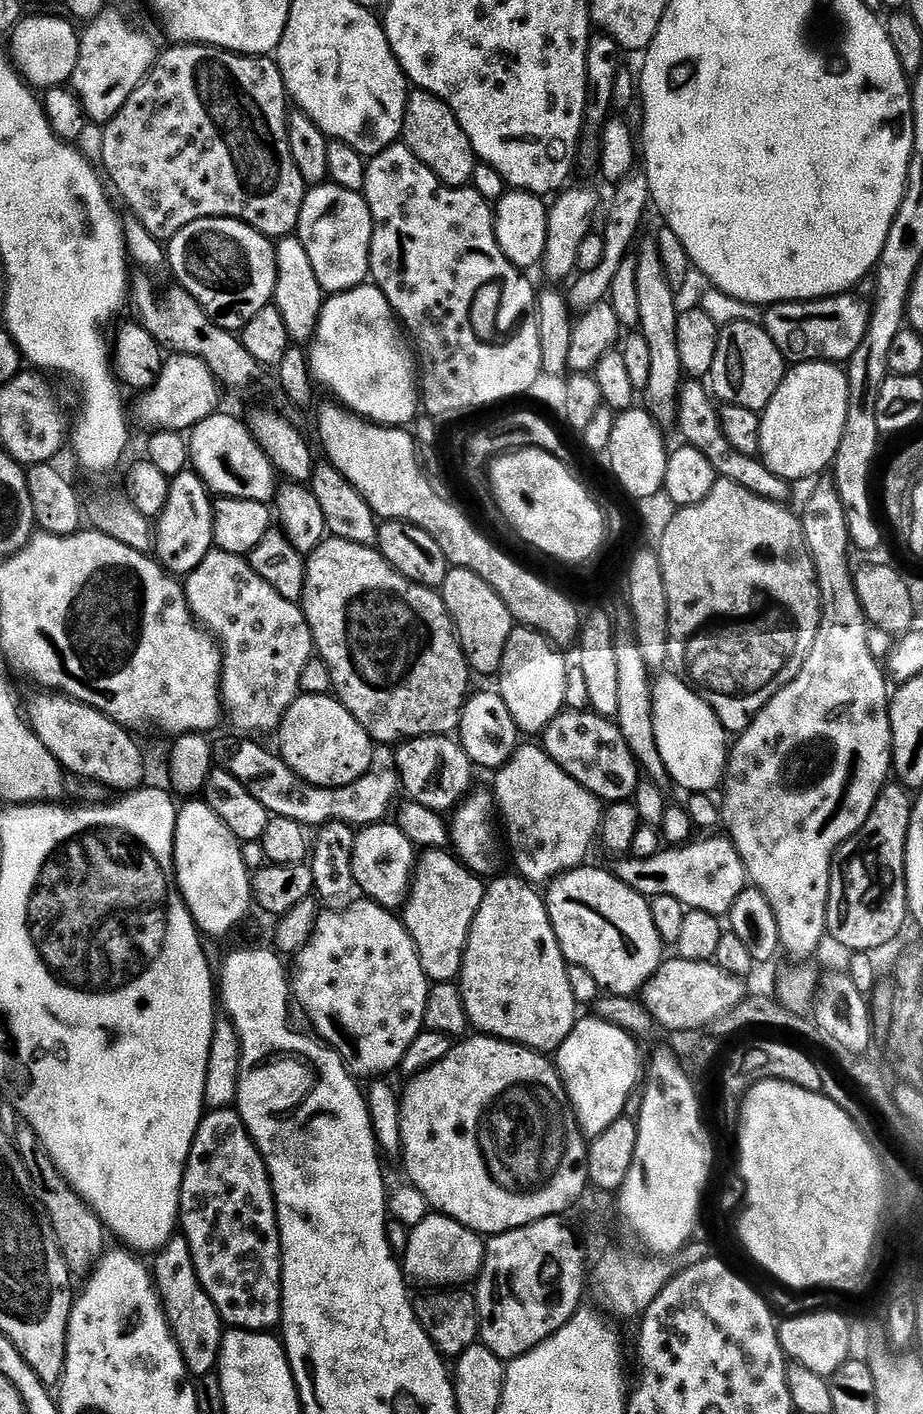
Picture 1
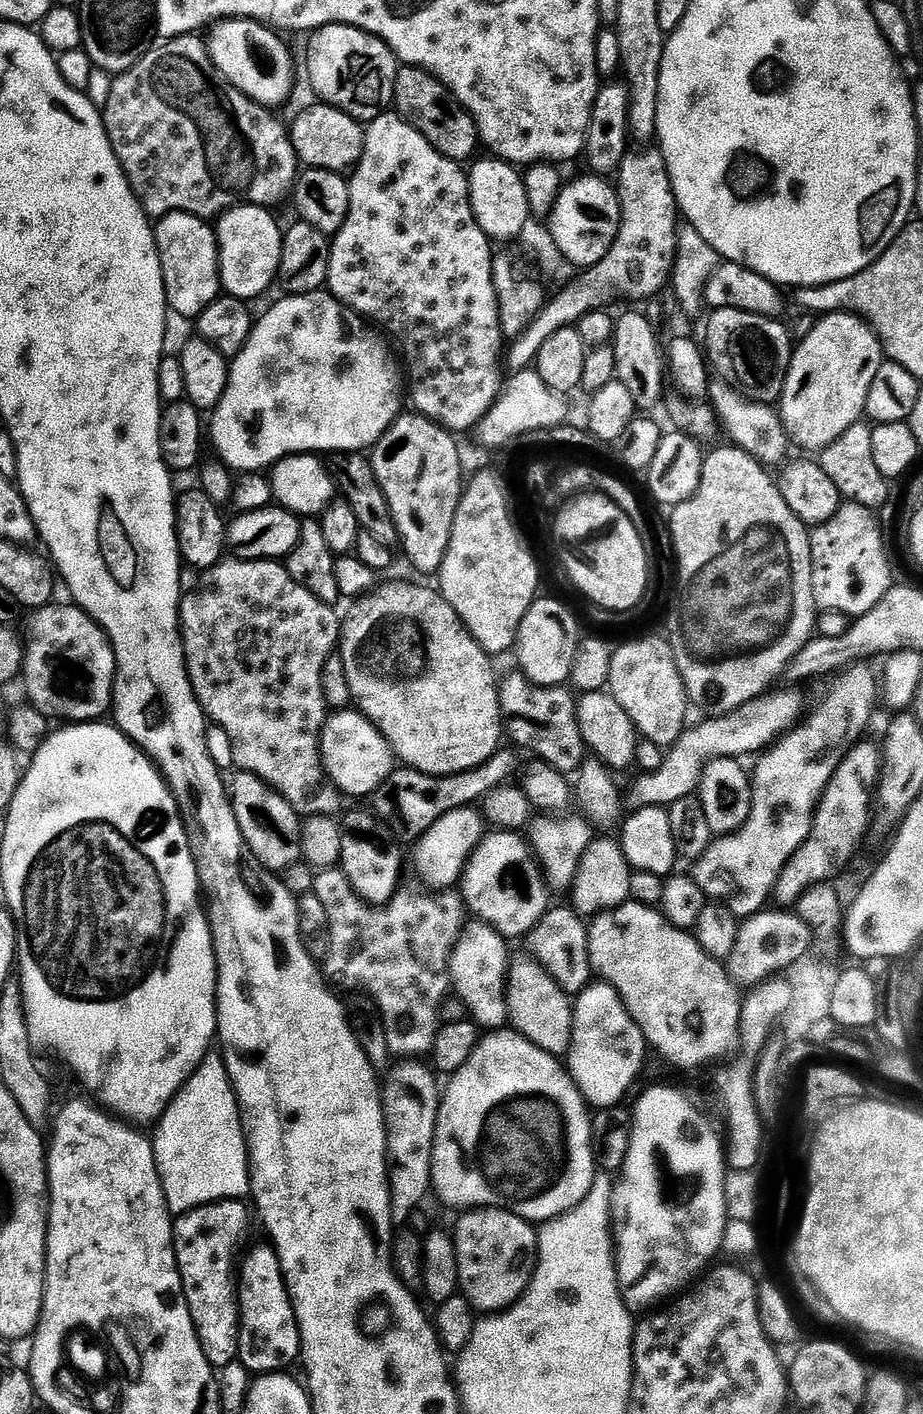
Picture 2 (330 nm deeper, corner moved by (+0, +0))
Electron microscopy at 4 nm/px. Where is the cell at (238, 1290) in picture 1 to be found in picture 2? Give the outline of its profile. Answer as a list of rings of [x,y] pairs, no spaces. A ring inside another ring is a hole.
[[[263,1242],[243,1253],[238,1264],[240,1302],[240,1355],[253,1374],[280,1374],[300,1360],[300,1331],[292,1299],[282,1274],[280,1259],[271,1243]]]

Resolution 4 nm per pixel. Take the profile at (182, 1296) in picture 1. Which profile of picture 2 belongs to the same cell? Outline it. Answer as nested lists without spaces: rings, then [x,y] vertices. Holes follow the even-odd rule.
[[[243,1199],[215,1200],[212,1204],[203,1204],[189,1212],[181,1212],[175,1217],[174,1254],[182,1278],[182,1290],[186,1294],[186,1306],[202,1346],[202,1354],[219,1370],[230,1366],[240,1355],[240,1302],[238,1299],[238,1252],[236,1247],[244,1240],[244,1231],[248,1228],[248,1208]]]

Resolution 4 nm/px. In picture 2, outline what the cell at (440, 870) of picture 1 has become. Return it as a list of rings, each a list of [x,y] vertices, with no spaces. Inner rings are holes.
[[[465,923],[460,941],[452,948],[448,974],[450,988],[455,996],[468,1008],[473,1024],[484,1030],[500,1030],[509,1023],[508,1014],[508,969],[510,955],[499,932],[488,924]]]

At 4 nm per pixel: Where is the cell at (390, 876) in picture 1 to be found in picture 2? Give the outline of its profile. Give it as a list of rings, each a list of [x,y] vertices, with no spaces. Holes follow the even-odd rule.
[[[475,807],[450,810],[450,814],[438,818],[438,822],[434,822],[434,826],[430,826],[430,830],[426,830],[426,834],[415,841],[413,848],[416,849],[412,852],[412,864],[416,867],[421,882],[428,887],[425,889],[455,889],[461,883],[464,867],[468,865],[472,851],[480,845],[485,835],[486,821]]]

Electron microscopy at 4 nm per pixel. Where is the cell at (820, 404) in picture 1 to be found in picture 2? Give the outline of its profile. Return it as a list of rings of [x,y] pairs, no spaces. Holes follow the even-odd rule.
[[[830,312],[819,317],[820,320],[808,332],[808,337],[804,341],[795,345],[792,361],[788,367],[788,377],[786,378],[786,386],[784,393],[780,396],[778,401],[778,411],[780,414],[780,421],[784,424],[784,429],[788,435],[789,441],[793,445],[796,444],[800,448],[809,448],[810,451],[819,453],[821,450],[830,447],[830,445],[840,436],[846,434],[848,430],[855,424],[861,423],[862,417],[865,415],[864,407],[866,406],[866,398],[870,394],[870,382],[874,382],[874,374],[878,374],[878,370],[886,362],[884,354],[884,347],[880,344],[879,338],[876,337],[875,332],[869,324],[865,324],[859,316],[854,316],[850,312]]]

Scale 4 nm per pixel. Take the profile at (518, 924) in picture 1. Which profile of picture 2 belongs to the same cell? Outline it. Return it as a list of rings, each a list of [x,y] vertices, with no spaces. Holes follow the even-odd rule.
[[[539,960],[511,961],[508,969],[508,1014],[510,1024],[521,1036],[534,1046],[549,1052],[557,1058],[567,1057],[568,1047],[572,1044],[572,1009],[573,1001],[568,993],[563,992],[556,980]]]

